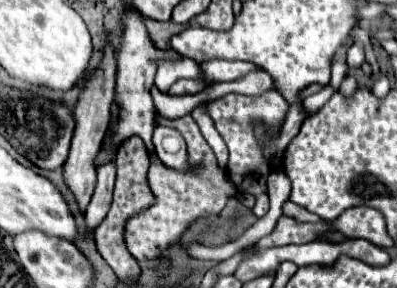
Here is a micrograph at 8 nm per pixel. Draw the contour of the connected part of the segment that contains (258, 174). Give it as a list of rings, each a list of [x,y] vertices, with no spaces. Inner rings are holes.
[[[268,91],[264,95],[258,95],[258,97],[228,93],[228,95],[220,97],[220,99],[214,99],[212,107],[210,107],[210,103],[206,107],[210,117],[214,119],[214,125],[216,125],[218,133],[222,135],[222,139],[224,139],[228,151],[230,151],[226,173],[228,173],[230,181],[234,183],[234,187],[240,193],[250,193],[256,199],[256,203],[252,207],[252,213],[256,217],[262,217],[268,211],[267,179],[272,167],[267,164],[264,157],[264,147],[258,141],[254,127],[256,127],[256,123],[260,123],[262,129],[264,129],[266,139],[276,139],[278,133],[280,133],[280,125],[286,119],[288,107],[290,105],[286,103],[286,99],[278,91]],[[248,181],[260,183],[260,187],[250,187]]]

